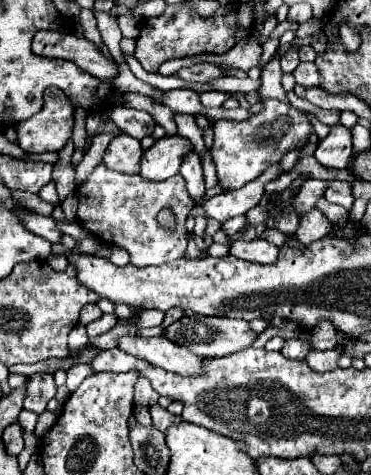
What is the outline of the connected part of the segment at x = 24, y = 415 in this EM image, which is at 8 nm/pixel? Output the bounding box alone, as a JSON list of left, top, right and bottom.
[18,409,38,432]

